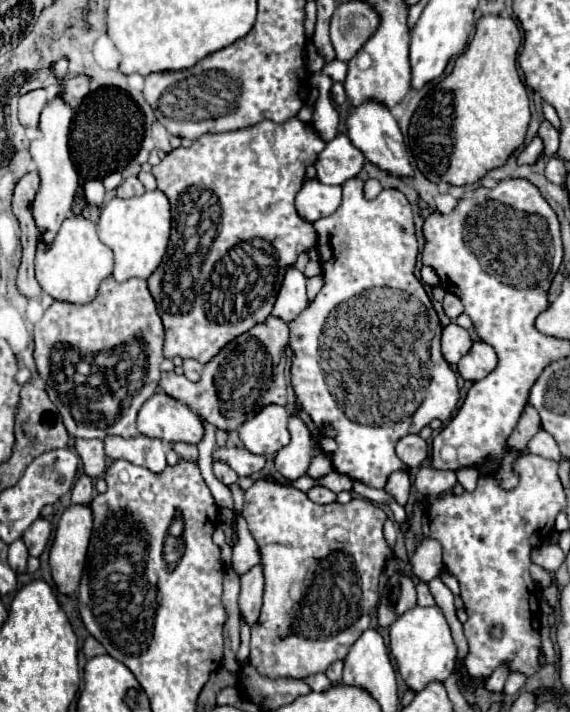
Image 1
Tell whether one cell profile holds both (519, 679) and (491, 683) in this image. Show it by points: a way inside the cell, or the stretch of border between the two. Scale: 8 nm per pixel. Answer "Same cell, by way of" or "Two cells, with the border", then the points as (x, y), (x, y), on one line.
Two cells, with the border (503, 692), (506, 680), (509, 678), (509, 675), (512, 672)

